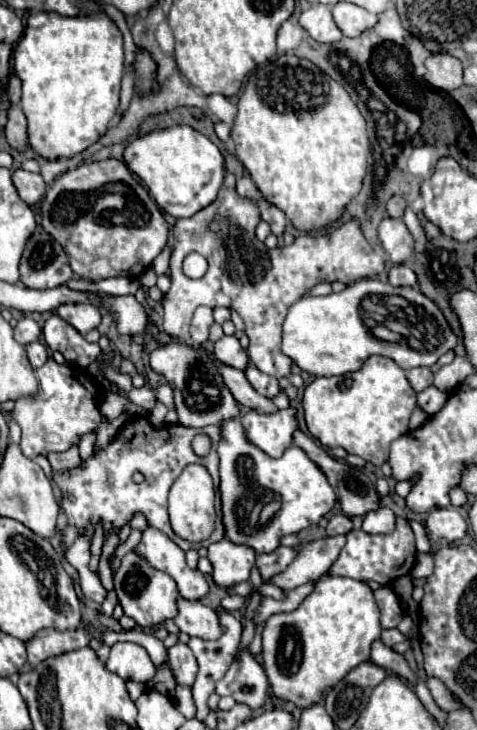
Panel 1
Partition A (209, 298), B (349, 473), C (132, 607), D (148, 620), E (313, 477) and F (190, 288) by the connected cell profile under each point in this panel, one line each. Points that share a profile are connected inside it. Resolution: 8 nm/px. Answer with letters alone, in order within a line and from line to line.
A F
B
C D
E

